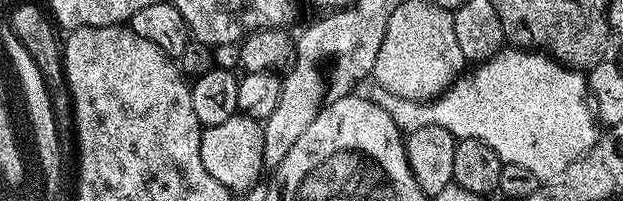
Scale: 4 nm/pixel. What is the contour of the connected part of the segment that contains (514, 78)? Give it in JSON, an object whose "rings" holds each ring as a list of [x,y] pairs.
{"rings":[[[516,48],[502,50],[491,60],[480,63],[474,70],[477,70],[474,74],[466,73],[458,77],[441,97],[427,103],[399,98],[369,80],[360,82],[355,94],[356,97],[369,98],[379,104],[379,108],[383,108],[387,116],[391,116],[391,120],[402,132],[418,130],[424,126],[442,126],[456,139],[483,140],[500,156],[502,163],[523,164],[534,173],[539,182],[549,182],[559,176],[569,163],[596,142],[597,124],[587,99],[587,80],[580,71],[570,70],[540,52]]]}

